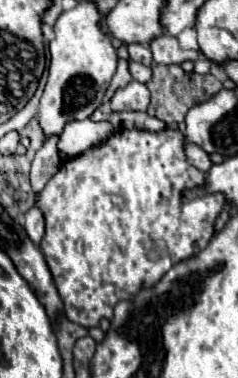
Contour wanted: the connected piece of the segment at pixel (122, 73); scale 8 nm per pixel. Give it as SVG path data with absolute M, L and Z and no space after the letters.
M119 59L117 73L113 75L113 81L111 81L109 89L107 89L107 101L111 99L111 95L113 95L117 89L125 87L129 81L131 81L131 75L129 75L129 69L127 69L127 59Z

